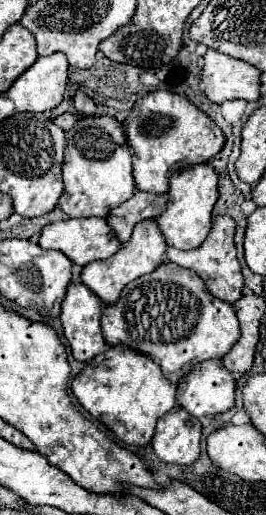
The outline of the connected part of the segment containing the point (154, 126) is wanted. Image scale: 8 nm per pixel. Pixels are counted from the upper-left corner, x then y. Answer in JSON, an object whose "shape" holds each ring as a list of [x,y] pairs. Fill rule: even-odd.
{"shape":[[[154,90],[138,98],[124,120],[124,132],[134,156],[134,182],[144,192],[168,192],[168,178],[174,166],[194,166],[214,158],[224,146],[224,132],[184,96],[168,90]]]}

